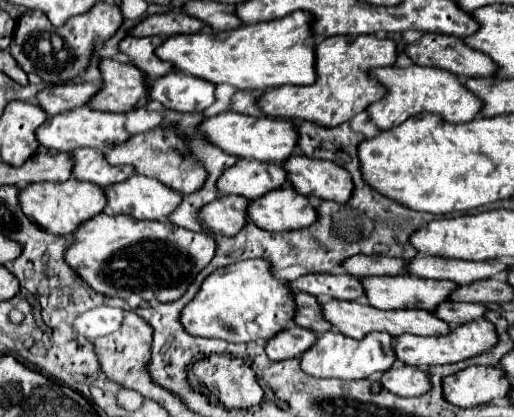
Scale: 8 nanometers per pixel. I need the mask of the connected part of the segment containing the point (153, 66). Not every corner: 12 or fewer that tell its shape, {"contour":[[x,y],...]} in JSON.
{"contour":[[127,35],[119,51],[145,75],[157,79],[173,71],[155,55],[161,37]]}

